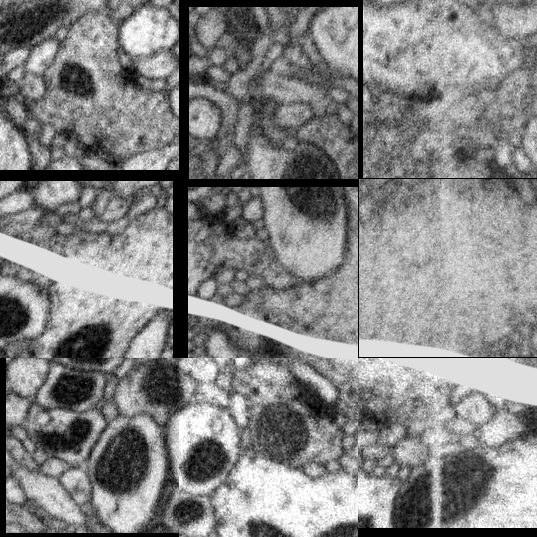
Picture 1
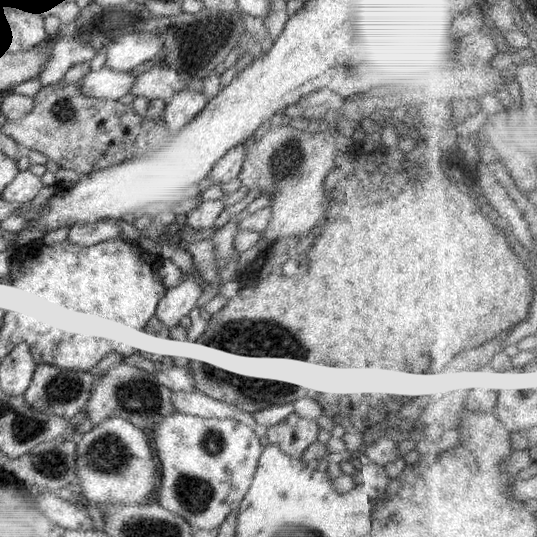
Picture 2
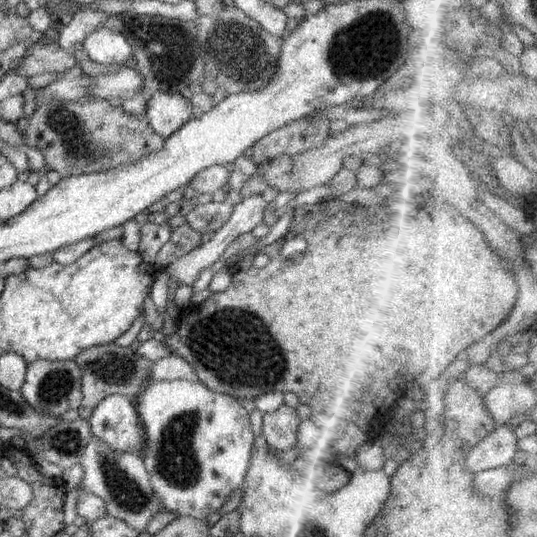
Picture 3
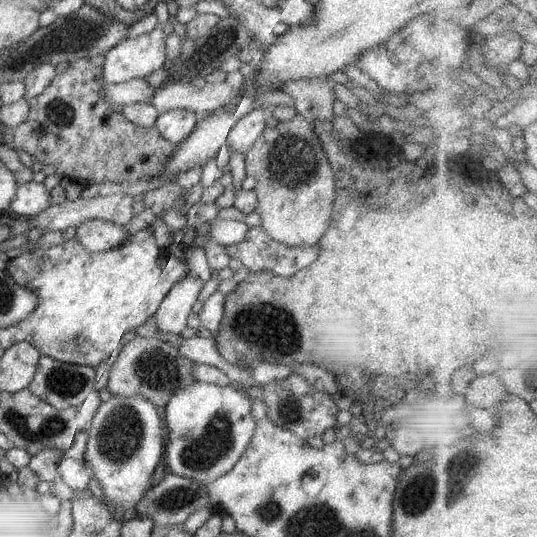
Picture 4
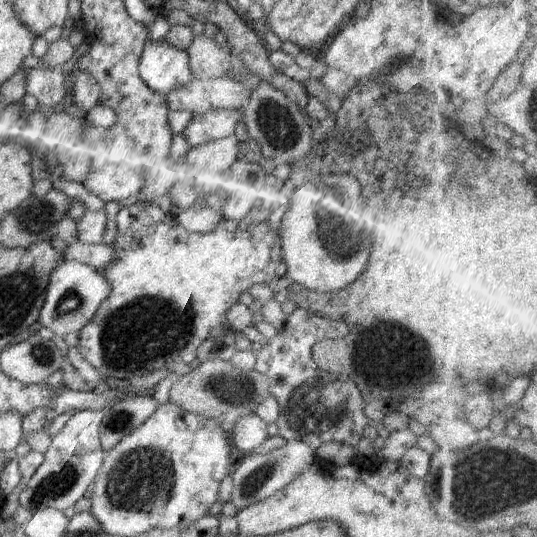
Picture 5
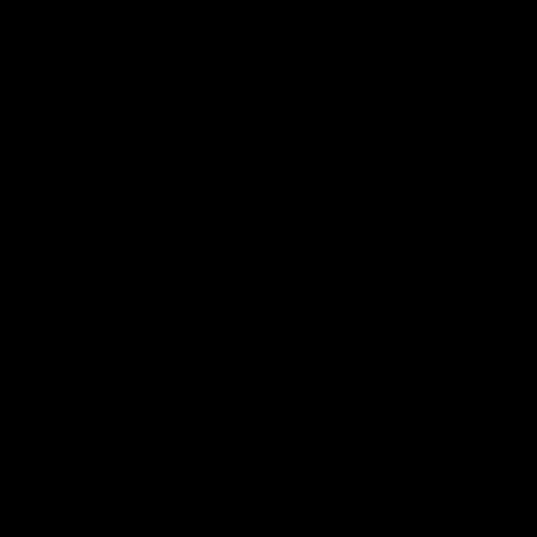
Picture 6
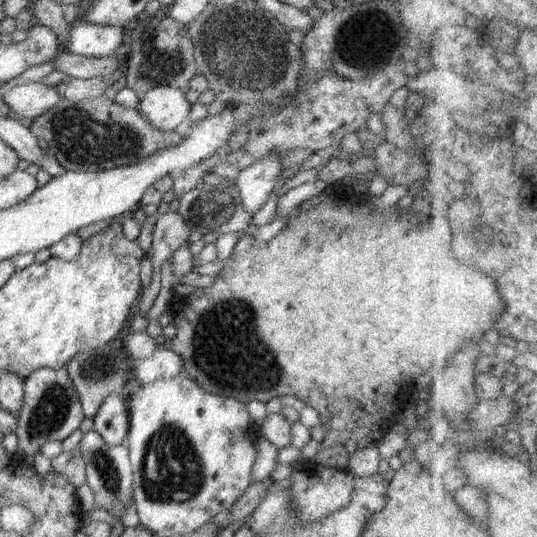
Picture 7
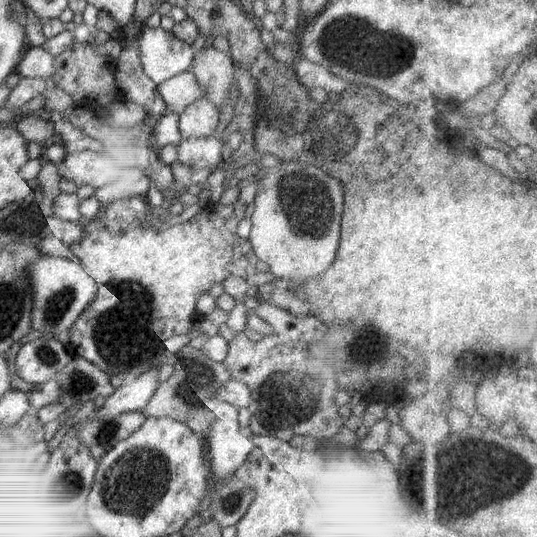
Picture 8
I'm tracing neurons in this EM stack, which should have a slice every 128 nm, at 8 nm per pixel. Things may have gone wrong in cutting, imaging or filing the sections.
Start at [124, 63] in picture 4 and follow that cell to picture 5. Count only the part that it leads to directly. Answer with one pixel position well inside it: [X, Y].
[164, 68]

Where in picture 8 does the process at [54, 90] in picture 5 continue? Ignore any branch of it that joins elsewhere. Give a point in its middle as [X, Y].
[37, 63]

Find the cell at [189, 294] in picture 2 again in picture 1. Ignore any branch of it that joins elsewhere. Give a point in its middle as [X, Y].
[144, 349]

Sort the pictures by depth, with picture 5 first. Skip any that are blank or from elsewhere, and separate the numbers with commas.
5, 8, 1, 4, 2, 3, 7

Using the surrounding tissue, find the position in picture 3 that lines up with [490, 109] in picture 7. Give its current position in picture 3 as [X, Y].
[487, 99]

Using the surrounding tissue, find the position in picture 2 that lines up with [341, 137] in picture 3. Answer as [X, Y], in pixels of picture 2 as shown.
[337, 105]

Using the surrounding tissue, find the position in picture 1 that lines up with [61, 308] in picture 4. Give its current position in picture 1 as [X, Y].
[53, 323]

